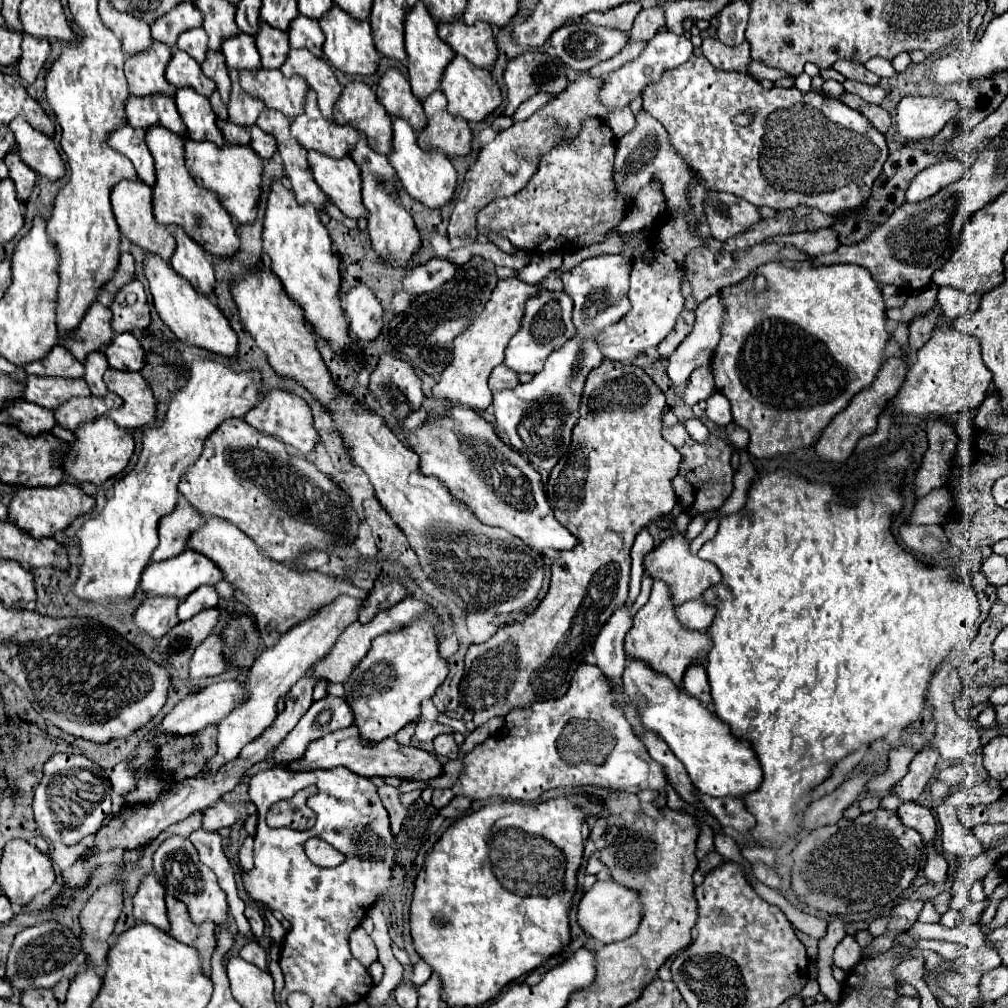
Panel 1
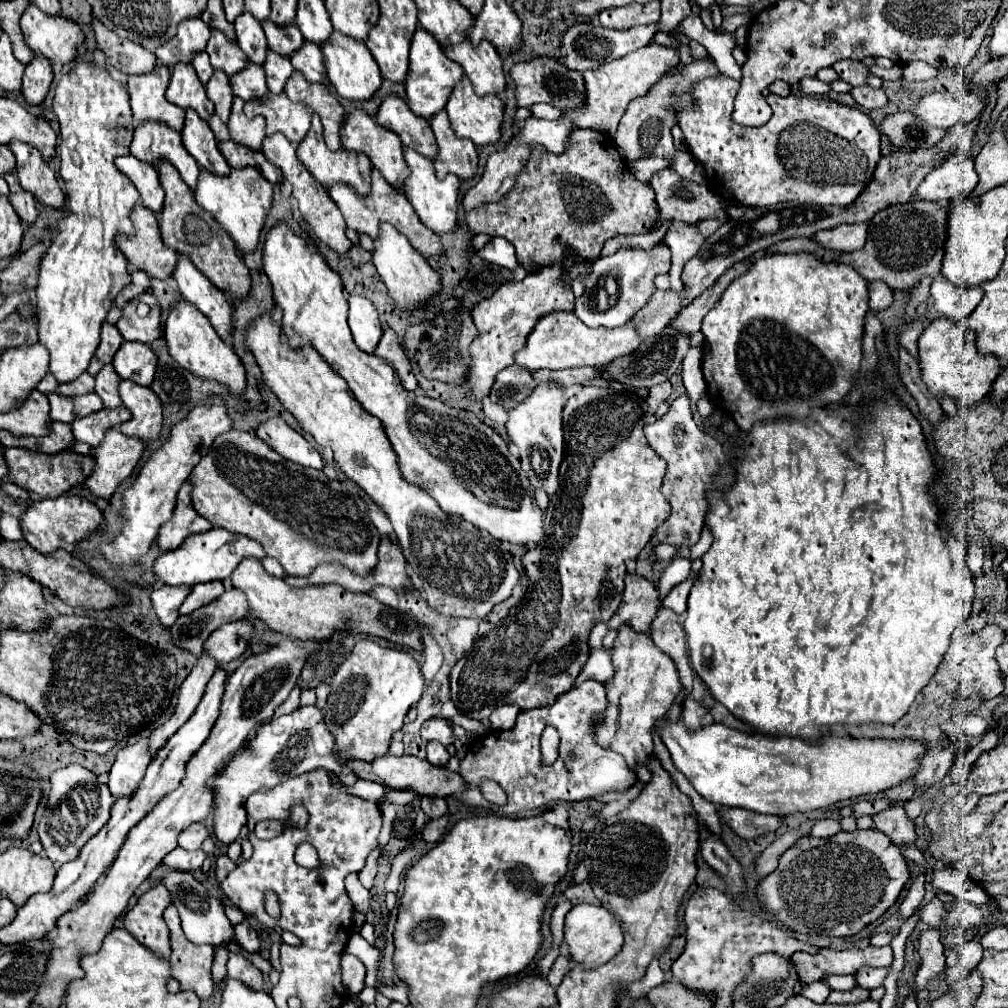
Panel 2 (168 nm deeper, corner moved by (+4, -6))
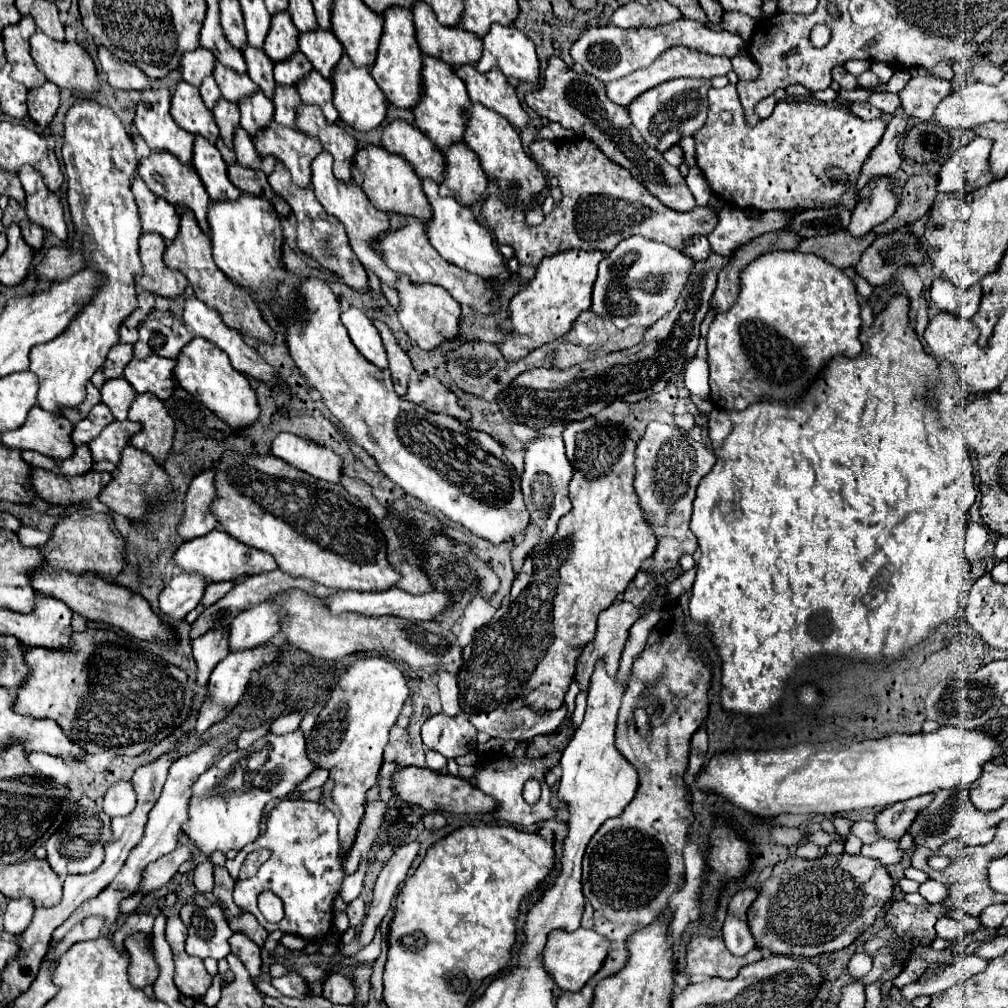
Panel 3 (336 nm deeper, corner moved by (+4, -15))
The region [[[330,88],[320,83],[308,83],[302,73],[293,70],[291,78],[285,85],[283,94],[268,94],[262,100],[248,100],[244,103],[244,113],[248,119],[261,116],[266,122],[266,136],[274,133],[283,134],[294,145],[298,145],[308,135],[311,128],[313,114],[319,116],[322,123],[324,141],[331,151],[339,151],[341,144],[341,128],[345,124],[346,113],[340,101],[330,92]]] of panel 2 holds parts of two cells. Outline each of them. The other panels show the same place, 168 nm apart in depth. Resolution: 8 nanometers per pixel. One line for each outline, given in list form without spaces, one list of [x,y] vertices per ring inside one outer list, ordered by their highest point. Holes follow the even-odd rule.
[[[293,70],[284,93],[293,102],[309,106],[319,116],[327,148],[337,152],[342,148],[340,132],[345,124],[346,113],[330,91],[330,88],[320,83],[308,83],[302,73]]]
[[[268,94],[262,100],[248,100],[244,103],[244,113],[248,119],[261,116],[266,122],[266,136],[283,134],[294,145],[298,145],[308,135],[311,128],[313,110],[303,103],[295,103],[287,95]]]

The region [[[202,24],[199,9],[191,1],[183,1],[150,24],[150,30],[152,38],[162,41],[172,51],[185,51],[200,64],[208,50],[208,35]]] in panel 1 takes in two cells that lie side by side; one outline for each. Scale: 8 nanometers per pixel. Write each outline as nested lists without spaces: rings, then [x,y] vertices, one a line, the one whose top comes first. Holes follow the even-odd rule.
[[[191,1],[179,2],[170,12],[150,24],[152,38],[176,50],[179,34],[193,28],[202,27],[203,17]]]
[[[197,27],[179,34],[176,42],[176,50],[185,51],[197,63],[202,63],[208,50],[208,35],[202,27]]]

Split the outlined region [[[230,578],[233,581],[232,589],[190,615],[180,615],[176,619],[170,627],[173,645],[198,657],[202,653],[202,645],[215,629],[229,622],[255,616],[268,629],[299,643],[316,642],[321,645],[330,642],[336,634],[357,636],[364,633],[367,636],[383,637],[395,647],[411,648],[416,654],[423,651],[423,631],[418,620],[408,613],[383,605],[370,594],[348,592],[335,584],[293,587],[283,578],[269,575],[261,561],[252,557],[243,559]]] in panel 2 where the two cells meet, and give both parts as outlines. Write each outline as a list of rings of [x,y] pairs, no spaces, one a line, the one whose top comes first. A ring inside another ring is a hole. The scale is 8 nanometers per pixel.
[[[246,557],[243,559],[233,574],[230,575],[233,581],[233,587],[240,589],[245,594],[250,609],[250,616],[255,616],[261,620],[268,629],[280,633],[284,638],[289,638],[299,643],[316,642],[322,644],[330,642],[336,634],[343,636],[357,636],[364,633],[367,636],[383,637],[391,645],[403,649],[413,649],[416,654],[421,654],[423,651],[423,631],[418,620],[408,613],[401,612],[401,610],[393,609],[383,605],[377,599],[374,599],[367,593],[353,593],[343,589],[343,587],[335,584],[329,585],[309,585],[307,587],[293,587],[288,585],[283,578],[274,577],[263,569],[262,563],[259,559]]]
[[[233,587],[190,615],[180,615],[170,627],[173,645],[198,657],[211,633],[223,624],[245,619],[250,609],[245,594]]]

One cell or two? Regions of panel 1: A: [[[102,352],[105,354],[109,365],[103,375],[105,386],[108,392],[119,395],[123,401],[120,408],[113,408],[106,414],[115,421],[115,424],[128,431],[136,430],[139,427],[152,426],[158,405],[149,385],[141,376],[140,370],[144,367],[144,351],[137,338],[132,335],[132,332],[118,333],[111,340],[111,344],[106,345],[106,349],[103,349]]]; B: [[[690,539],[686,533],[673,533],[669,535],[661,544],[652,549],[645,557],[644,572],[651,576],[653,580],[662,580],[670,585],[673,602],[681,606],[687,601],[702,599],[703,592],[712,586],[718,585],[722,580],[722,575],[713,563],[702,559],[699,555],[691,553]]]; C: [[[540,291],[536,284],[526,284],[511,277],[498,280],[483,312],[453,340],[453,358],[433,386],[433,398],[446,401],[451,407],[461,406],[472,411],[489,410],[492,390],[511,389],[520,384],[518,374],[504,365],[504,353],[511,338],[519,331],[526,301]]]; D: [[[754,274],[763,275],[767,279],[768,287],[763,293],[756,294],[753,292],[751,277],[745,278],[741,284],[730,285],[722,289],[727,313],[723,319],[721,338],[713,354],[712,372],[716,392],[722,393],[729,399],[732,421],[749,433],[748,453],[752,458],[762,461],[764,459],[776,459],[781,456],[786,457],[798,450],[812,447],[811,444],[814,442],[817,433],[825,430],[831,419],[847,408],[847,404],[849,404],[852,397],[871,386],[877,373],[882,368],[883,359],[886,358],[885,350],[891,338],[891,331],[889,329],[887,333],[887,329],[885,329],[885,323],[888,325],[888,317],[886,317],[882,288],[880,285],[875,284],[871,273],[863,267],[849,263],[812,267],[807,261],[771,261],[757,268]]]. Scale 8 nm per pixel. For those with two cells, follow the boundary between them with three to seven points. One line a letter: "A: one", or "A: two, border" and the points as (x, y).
A: two, border (109, 368), (124, 370), (139, 372)
B: one
C: two, border (503, 364), (498, 364), (488, 375), (487, 385), (491, 390)
D: one

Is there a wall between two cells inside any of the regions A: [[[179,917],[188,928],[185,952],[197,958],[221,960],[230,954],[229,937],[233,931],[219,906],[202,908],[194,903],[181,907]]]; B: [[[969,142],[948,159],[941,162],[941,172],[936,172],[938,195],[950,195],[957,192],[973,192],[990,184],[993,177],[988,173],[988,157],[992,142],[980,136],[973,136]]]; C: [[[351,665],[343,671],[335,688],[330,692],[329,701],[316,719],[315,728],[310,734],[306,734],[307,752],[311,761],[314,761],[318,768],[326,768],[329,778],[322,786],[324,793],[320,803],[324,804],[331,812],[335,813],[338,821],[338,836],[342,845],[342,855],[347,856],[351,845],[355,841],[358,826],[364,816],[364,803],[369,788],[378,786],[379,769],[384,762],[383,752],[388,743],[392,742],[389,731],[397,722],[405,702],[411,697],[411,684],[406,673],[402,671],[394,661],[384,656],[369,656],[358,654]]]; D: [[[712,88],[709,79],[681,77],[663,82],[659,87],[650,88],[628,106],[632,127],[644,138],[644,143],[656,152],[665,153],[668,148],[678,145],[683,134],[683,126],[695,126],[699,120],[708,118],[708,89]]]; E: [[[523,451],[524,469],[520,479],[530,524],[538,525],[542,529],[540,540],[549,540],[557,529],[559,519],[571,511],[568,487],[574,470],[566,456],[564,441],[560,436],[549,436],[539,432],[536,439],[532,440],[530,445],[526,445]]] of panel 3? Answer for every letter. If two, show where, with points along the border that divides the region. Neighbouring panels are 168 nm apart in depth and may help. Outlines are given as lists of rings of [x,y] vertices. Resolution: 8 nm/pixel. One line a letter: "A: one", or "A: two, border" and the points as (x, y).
A: one
B: one
C: one
D: one
E: one

